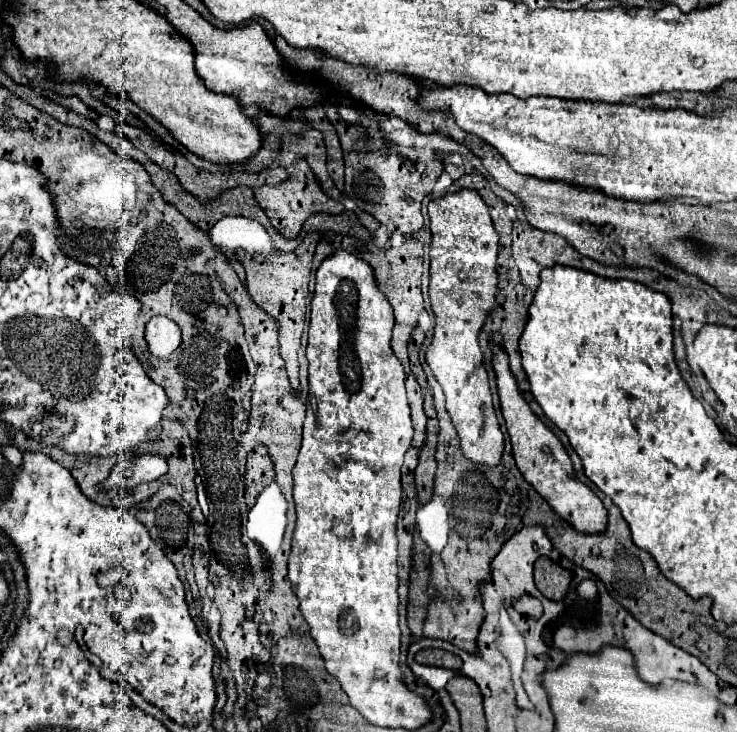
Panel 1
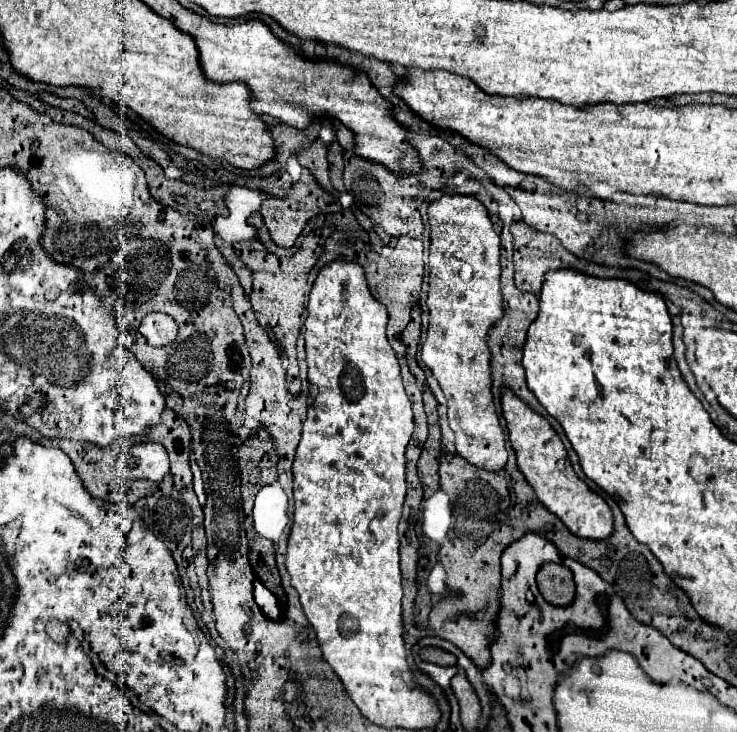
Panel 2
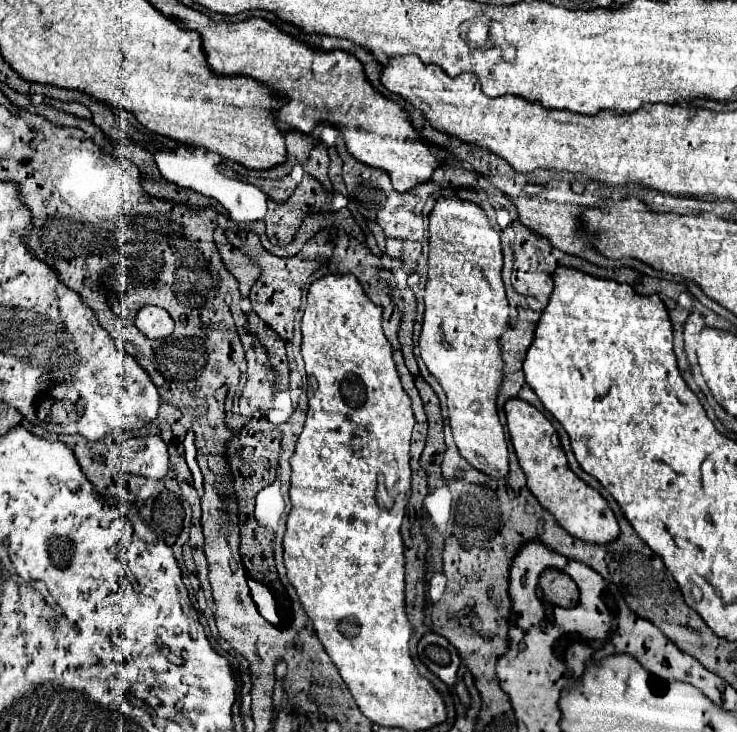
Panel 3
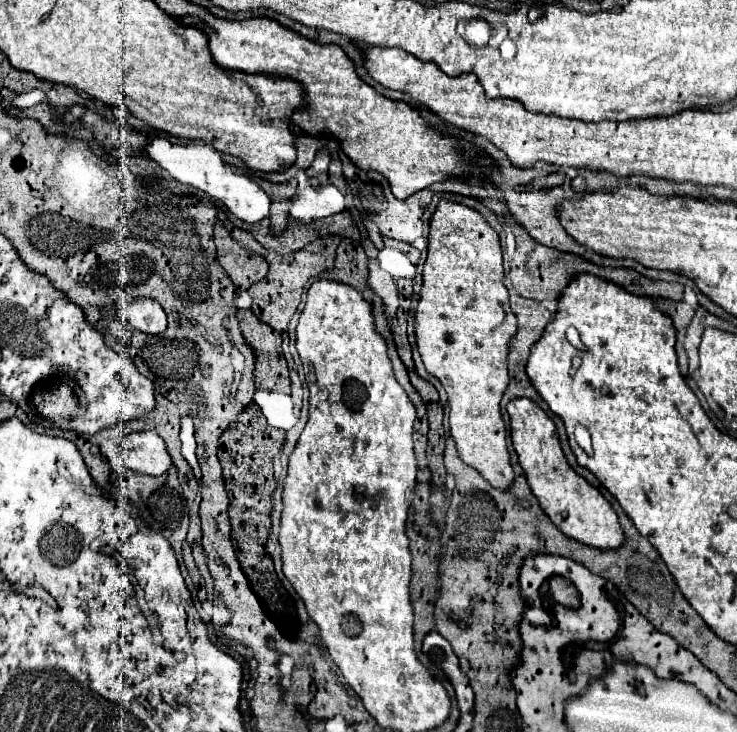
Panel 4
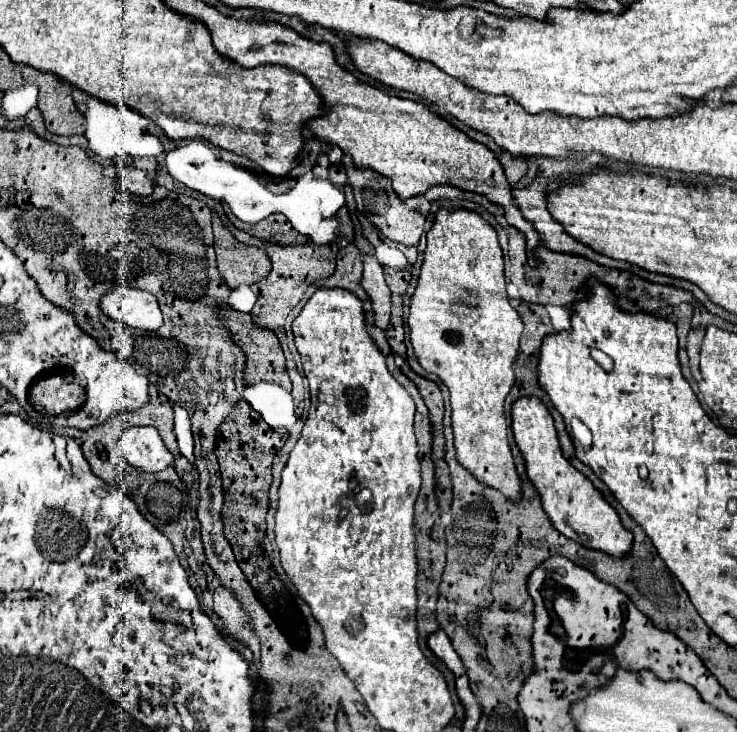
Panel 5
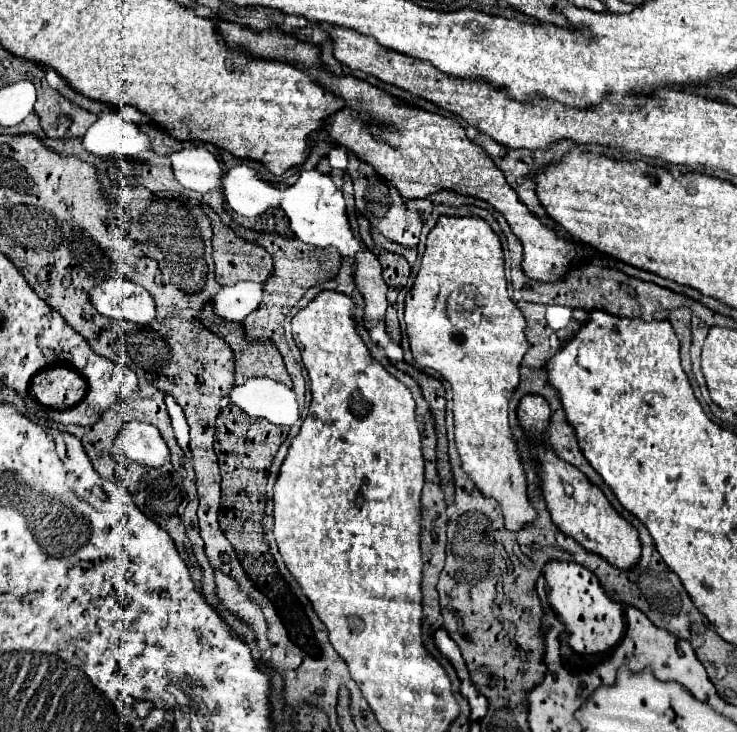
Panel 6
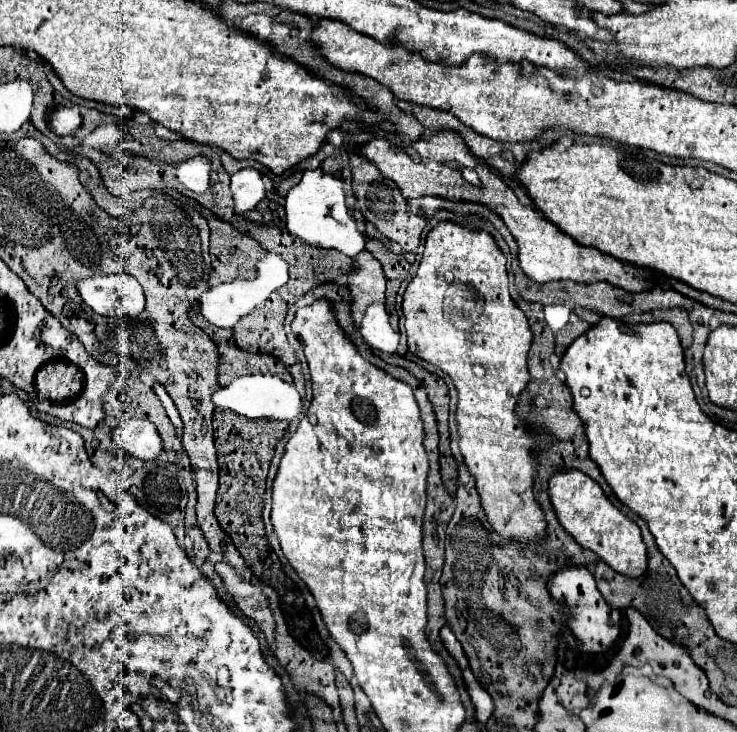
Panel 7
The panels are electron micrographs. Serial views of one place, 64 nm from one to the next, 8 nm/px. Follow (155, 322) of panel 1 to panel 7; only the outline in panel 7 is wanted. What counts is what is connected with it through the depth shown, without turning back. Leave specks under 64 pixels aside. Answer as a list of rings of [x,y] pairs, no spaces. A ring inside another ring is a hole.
[[[126,272],[76,280],[74,286],[82,302],[102,316],[136,318],[146,306],[142,286]]]

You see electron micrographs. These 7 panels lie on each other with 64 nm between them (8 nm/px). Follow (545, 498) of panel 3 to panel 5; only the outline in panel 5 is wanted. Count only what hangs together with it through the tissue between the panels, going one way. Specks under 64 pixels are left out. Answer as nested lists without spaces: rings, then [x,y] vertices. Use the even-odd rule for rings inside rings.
[[[524,396],[514,402],[512,430],[518,448],[526,460],[528,478],[536,484],[538,494],[542,496],[544,510],[550,516],[552,524],[558,528],[558,532],[576,540],[584,548],[600,550],[612,558],[626,558],[632,550],[632,532],[624,528],[616,510],[604,500],[604,496],[594,488],[594,484],[562,456],[554,420],[540,398]]]

